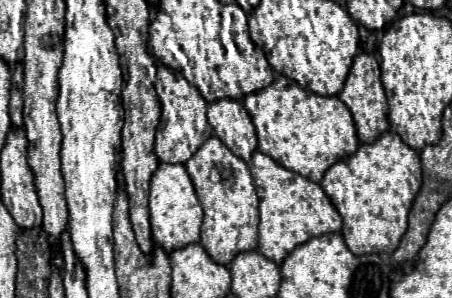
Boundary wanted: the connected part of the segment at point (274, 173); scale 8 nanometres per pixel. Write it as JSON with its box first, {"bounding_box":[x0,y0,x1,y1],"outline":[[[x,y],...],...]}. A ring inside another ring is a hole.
{"bounding_box":[248,150,342,266],"outline":[[[256,150],[248,162],[254,178],[256,194],[260,198],[260,232],[258,232],[258,252],[274,260],[278,266],[282,260],[298,246],[314,236],[340,232],[342,218],[320,184],[286,170],[270,156]]]}

